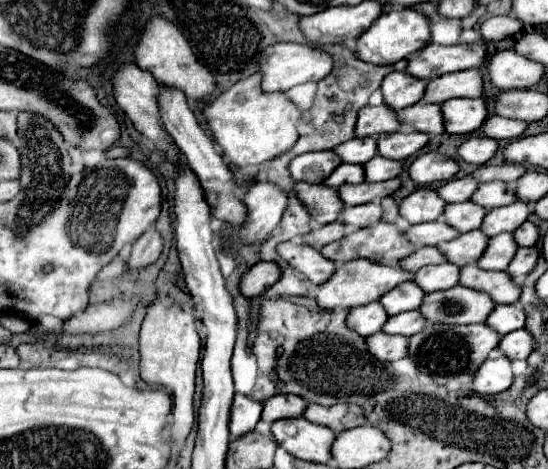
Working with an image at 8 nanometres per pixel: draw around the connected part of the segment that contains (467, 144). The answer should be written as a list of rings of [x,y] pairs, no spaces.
[[[485,136],[469,138],[457,150],[457,154],[465,162],[471,162],[471,164],[485,164],[487,160],[493,158],[495,152],[497,152],[497,142],[493,138],[485,138]]]

